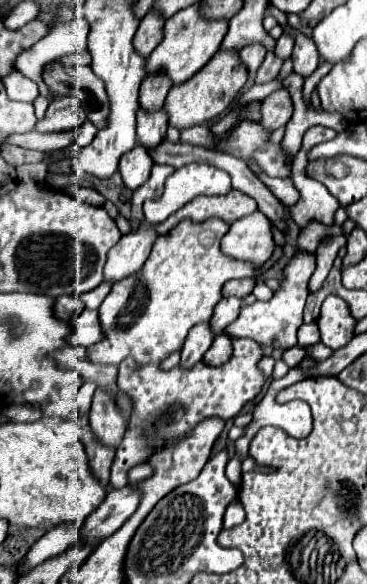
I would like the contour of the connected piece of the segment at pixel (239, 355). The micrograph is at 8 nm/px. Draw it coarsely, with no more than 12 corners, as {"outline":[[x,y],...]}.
{"outline":[[259,343],[191,369],[121,361],[131,417],[111,487],[203,419],[233,419],[261,393]]}

